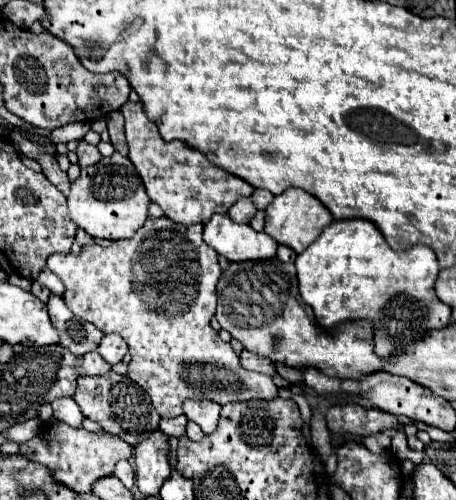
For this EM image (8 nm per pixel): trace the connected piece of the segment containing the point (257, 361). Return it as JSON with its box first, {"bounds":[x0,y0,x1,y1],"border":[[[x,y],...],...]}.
{"bounds":[239,349,275,375],"border":[[[247,349],[241,351],[239,359],[241,359],[241,365],[245,369],[253,369],[253,371],[259,371],[259,373],[265,373],[265,375],[273,375],[275,373],[275,367],[273,367],[273,361],[271,359],[261,357],[257,353],[251,353]]]}

